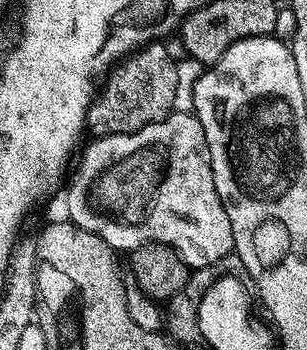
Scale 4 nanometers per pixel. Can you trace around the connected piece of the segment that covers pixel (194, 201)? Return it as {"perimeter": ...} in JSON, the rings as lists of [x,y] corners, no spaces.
{"perimeter":[[[174,112],[161,122],[147,124],[147,128],[134,134],[112,134],[106,138],[93,138],[90,143],[64,191],[65,206],[69,209],[68,221],[99,236],[99,240],[103,240],[114,252],[135,251],[142,242],[162,242],[193,270],[215,264],[234,253],[231,220],[219,200],[219,192],[215,192],[211,152],[196,116]]]}

